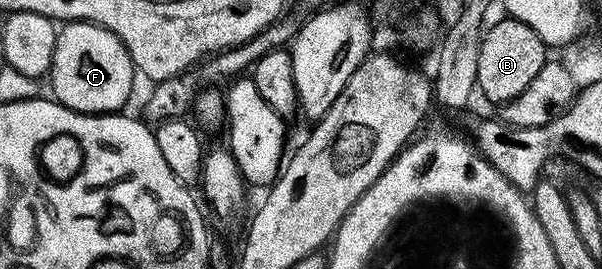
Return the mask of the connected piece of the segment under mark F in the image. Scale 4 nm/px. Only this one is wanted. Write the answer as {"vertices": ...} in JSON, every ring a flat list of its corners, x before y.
{"vertices":[[66,23,58,30,51,80,57,102,87,115,117,113,133,91,135,68,127,49,107,29,94,23]]}

